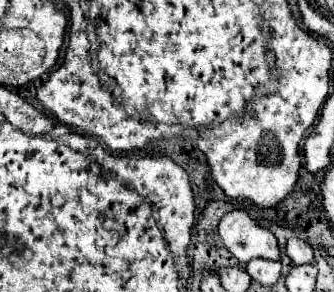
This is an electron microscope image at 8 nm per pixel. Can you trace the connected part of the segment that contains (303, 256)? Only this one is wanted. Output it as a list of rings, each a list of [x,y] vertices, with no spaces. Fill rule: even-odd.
[[[290,239],[286,245],[286,255],[292,259],[292,265],[314,265],[312,247],[302,239]]]

